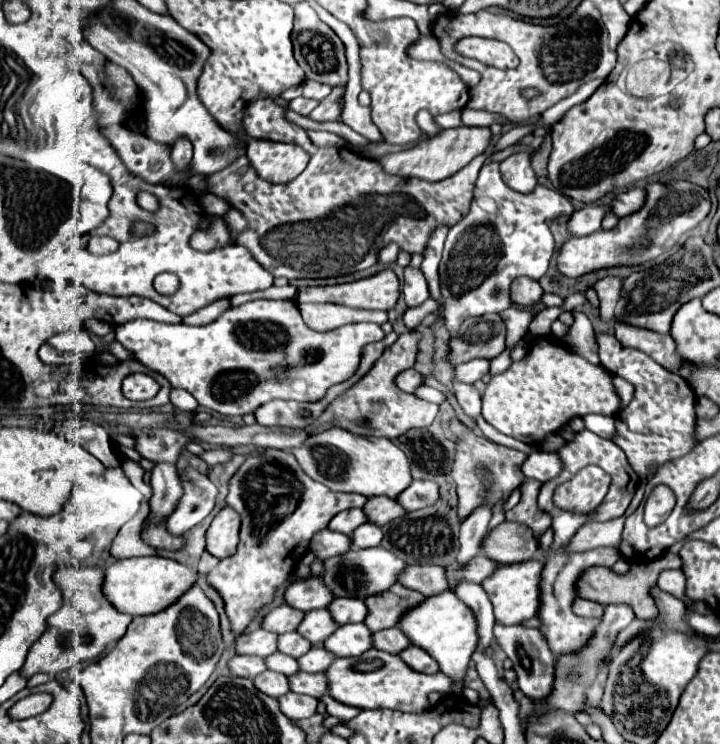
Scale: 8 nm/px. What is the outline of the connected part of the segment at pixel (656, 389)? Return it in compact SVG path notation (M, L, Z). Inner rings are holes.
M599 333L599 357L601 365L613 373L613 359L615 375L625 377L629 383L635 385L635 395L631 405L617 413L617 445L623 447L631 467L639 477L647 477L647 469L653 465L663 465L669 459L683 457L695 445L693 431L695 431L695 393L689 383L665 367L657 365L649 355L623 347L613 335Z

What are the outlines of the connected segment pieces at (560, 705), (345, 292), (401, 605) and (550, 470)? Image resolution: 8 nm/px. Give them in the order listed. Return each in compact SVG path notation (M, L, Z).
M605 605L603 621L601 621L599 629L595 631L591 643L579 655L559 657L559 663L555 669L555 689L553 689L551 697L547 699L549 707L557 707L557 709L565 709L569 713L575 713L575 711L583 709L583 703L591 703L591 705L601 703L603 687L605 687L605 679L607 679L607 665L603 665L601 659L611 655L611 643L613 643L615 635L621 629L625 629L633 619L635 619L635 613L631 611L631 607L627 607L627 605Z
M381 271L373 277L333 285L333 287L301 287L297 303L335 303L355 309L389 311L399 299L399 281L393 271Z
M395 583L387 591L383 591L381 595L371 595L371 599L365 599L365 603L367 603L367 619L363 623L373 633L381 631L381 629L395 627L401 613L405 609L409 609L409 607L415 607L423 599L425 597L421 593L405 589L399 583Z
M535 451L531 453L523 467L521 467L523 475L527 479L537 479L541 483L555 479L555 475L559 475L561 471L561 459L557 453L545 453L545 451Z

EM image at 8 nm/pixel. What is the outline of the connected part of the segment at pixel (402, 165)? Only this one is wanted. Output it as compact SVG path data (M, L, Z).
M455 127L455 129L445 129L443 133L435 137L421 139L415 147L403 149L391 155L385 155L379 159L385 171L389 175L399 175L399 177L415 177L415 179L425 179L425 181L441 181L463 169L473 157L481 155L491 141L491 131L489 127Z

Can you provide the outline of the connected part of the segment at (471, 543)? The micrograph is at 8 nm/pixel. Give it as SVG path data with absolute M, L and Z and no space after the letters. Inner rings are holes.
M477 507L463 523L461 523L461 551L457 555L457 561L467 563L471 557L481 553L481 541L489 531L489 519L491 519L491 507Z

